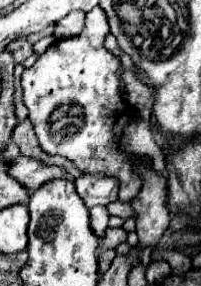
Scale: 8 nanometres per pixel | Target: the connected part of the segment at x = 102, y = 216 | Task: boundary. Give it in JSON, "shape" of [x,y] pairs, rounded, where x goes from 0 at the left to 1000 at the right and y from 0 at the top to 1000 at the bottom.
{"shape":[[[468,720],[448,734],[448,790],[468,790],[478,825],[507,825],[537,790],[537,734],[517,720]]]}

